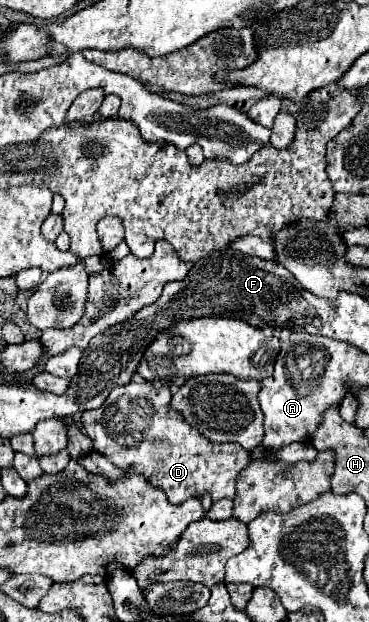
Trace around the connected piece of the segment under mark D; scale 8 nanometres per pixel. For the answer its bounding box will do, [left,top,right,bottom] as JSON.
[81,380,253,504]

